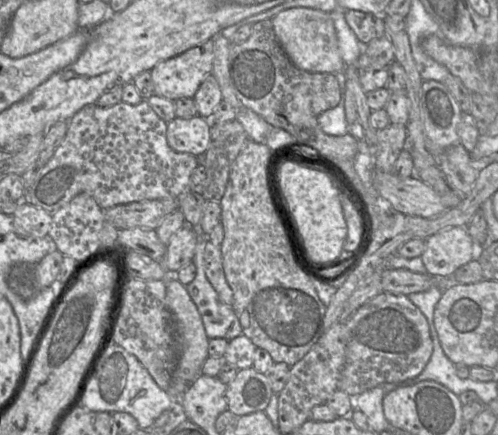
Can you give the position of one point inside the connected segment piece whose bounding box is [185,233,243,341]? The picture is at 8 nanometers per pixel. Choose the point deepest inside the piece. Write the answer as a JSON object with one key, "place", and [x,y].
{"place":[219,319]}

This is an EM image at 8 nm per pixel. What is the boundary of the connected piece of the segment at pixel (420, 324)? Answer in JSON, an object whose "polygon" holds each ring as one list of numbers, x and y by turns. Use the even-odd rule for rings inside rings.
{"polygon":[[382,292,361,305,345,323,348,343,338,389,350,396,384,383,412,379,424,370,430,360,433,342,428,321,406,295]]}

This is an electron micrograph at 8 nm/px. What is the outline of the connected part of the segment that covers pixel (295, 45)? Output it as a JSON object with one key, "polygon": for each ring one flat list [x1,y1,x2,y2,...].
{"polygon":[[296,7,280,12,271,20,281,47,297,68,313,73,334,74,344,70,346,65,339,53,336,30,330,13]]}

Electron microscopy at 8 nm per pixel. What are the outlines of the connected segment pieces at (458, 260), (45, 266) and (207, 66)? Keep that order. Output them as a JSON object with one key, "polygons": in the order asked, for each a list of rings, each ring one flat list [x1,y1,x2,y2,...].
{"polygons":[[[455,226,442,230,425,239,425,250,421,259,426,268,427,274,431,276,451,277,461,266,472,259,478,260,482,244,475,244,467,232,466,227]],[[58,250,48,253,39,262,17,262,7,274,6,282,9,288,23,299,31,299,42,289,54,284,60,272,63,254]],[[206,40,175,57,159,62,150,70,154,94,172,101,193,98,204,78,211,73,213,58,213,40]]]}

